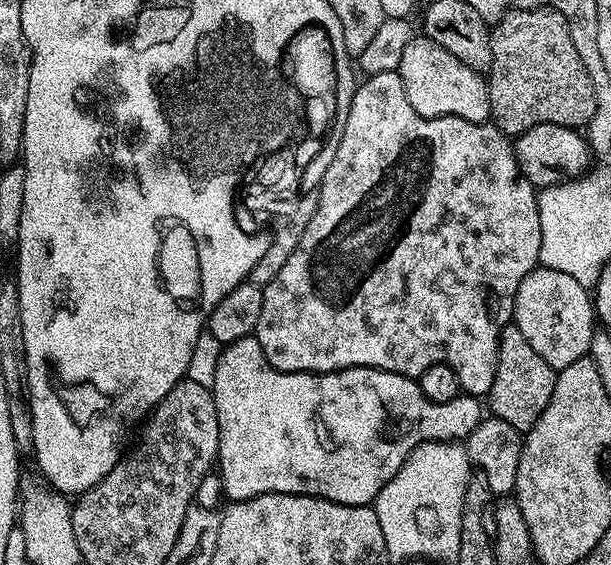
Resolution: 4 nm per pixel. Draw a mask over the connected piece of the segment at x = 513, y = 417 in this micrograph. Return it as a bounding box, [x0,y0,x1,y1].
[489,322,556,434]

